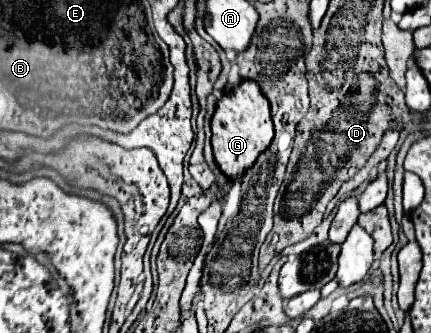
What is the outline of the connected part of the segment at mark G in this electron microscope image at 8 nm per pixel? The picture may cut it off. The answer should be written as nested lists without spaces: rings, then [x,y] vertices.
[[[241,80],[235,88],[231,88],[227,94],[223,94],[221,100],[217,100],[215,114],[211,118],[211,132],[213,132],[211,144],[213,144],[215,162],[219,164],[219,168],[225,176],[235,178],[255,164],[257,156],[273,140],[273,122],[271,122],[269,100],[265,100],[265,94],[261,92],[261,88],[255,80]]]

